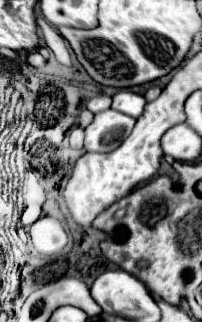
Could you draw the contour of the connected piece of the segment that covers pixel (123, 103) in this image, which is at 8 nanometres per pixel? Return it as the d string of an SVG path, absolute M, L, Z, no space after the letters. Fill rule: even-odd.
M118 90L114 94L112 108L118 110L118 112L128 114L132 118L138 118L144 112L144 106L146 106L146 98L142 94L136 94L132 90Z

